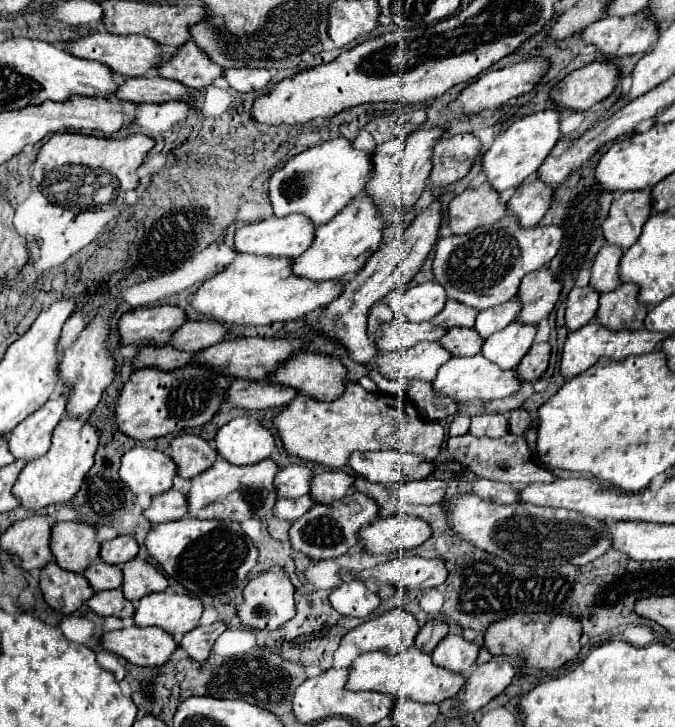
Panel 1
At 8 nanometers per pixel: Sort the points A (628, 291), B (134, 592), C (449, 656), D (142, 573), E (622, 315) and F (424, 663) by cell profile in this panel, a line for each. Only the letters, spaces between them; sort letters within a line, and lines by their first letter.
A E
B D
C
F

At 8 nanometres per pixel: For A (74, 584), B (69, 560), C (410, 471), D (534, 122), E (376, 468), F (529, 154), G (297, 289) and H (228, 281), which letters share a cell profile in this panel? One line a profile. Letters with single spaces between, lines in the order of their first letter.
A
B
C E
D F
G H

